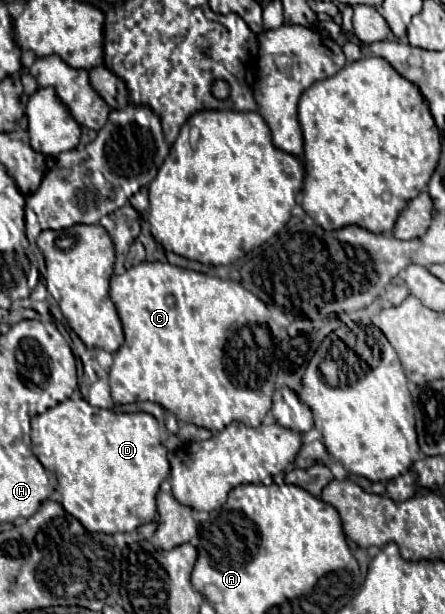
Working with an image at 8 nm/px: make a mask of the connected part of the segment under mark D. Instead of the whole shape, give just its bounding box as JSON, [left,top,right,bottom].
[31,399,170,533]

